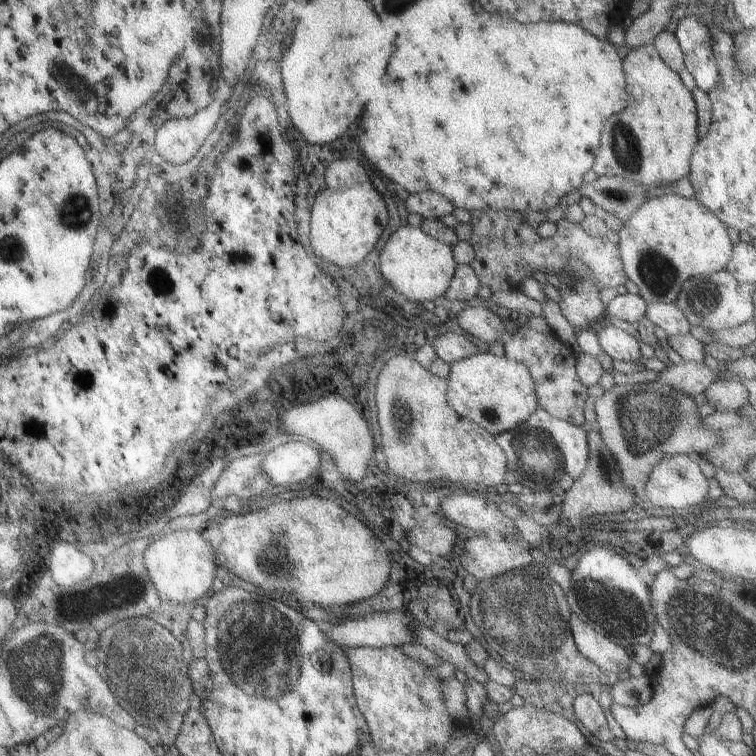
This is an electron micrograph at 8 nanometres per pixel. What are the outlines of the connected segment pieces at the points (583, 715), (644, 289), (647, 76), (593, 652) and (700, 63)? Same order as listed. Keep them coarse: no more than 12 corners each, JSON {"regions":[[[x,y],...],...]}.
{"regions":[[[589,692],[570,698],[579,724],[597,740],[612,742],[605,714]],[[695,198],[645,200],[617,230],[628,285],[673,303],[725,268],[725,227]],[[653,44],[629,49],[627,104],[591,170],[643,188],[688,174],[691,92]],[[573,612],[569,628],[577,652],[607,675],[630,664],[620,646]],[[695,15],[676,24],[683,67],[697,89],[717,80],[709,30]]]}

